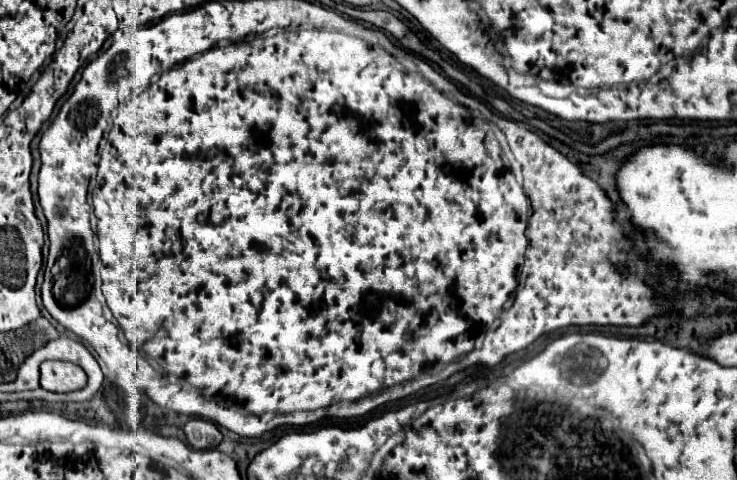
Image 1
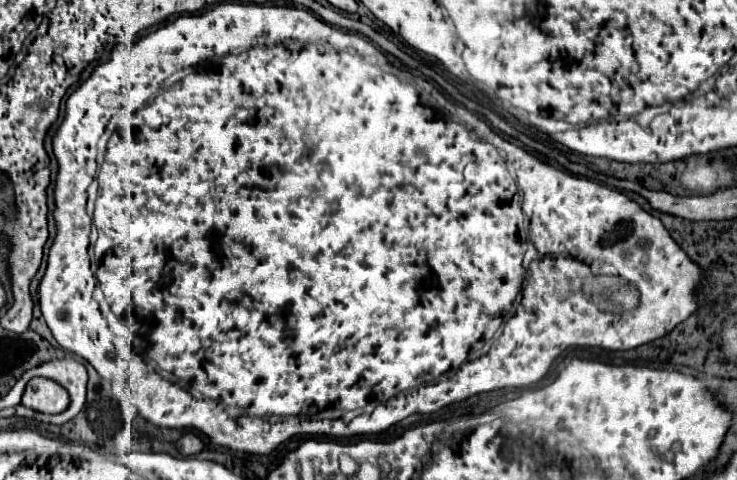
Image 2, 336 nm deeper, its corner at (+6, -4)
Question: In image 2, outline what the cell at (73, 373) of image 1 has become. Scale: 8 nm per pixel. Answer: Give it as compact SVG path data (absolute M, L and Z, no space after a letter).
M34 377L28 381L22 395L22 405L40 413L62 413L70 403L68 391L46 377Z

